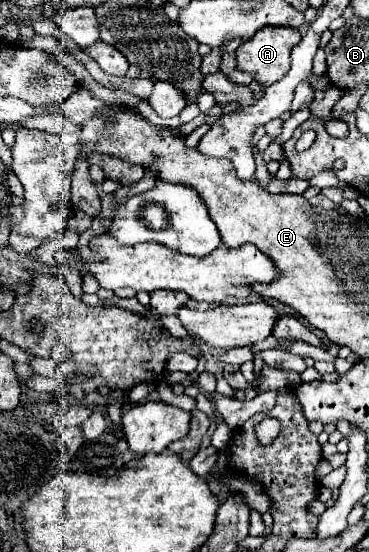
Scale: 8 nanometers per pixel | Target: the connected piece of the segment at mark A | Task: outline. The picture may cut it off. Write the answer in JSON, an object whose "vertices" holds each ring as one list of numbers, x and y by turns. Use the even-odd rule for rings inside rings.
{"vertices":[[267,26,237,48,237,70,253,74,261,86,271,86,289,72,289,54,299,40,293,28]]}

